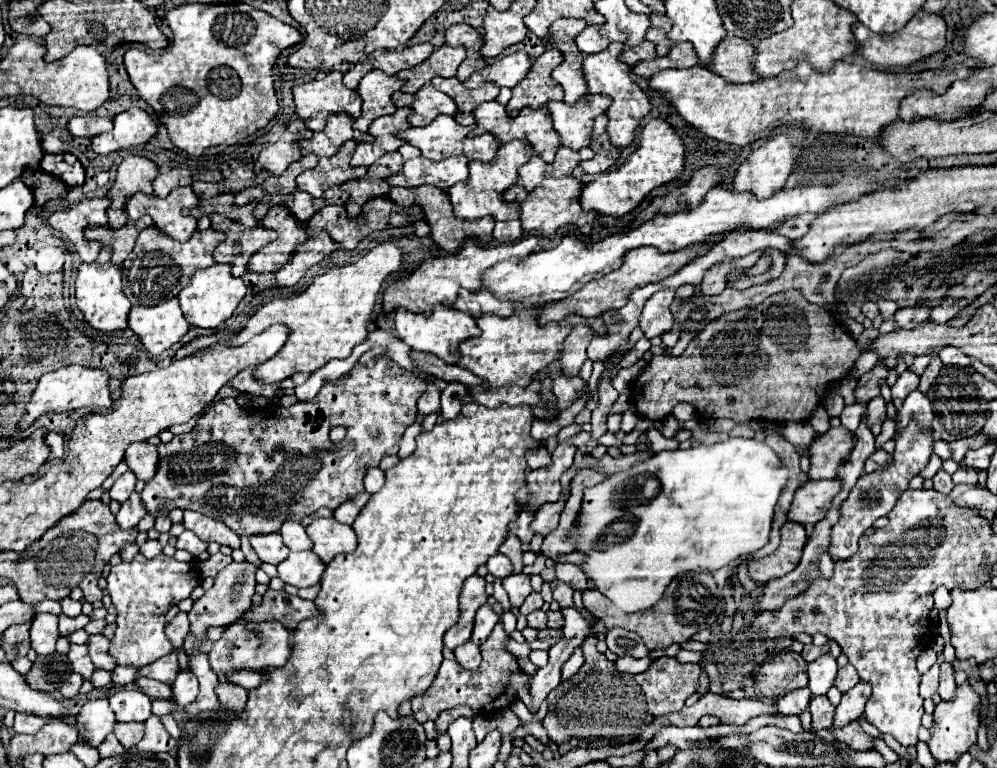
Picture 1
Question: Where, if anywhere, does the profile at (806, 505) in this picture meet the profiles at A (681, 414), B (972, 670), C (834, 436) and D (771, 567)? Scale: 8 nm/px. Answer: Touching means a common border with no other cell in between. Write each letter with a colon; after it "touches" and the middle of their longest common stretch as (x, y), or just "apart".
A: apart
B: apart
C: touches (823, 478)
D: touches (798, 522)

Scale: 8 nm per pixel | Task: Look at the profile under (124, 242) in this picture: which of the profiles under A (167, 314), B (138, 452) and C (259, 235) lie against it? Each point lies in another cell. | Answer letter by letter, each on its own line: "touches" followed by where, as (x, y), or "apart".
A: apart
B: apart
C: apart

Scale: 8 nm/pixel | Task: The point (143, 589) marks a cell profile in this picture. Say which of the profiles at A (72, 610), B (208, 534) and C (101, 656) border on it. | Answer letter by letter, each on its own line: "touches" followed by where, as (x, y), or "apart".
A: apart
B: apart
C: touches (110, 653)

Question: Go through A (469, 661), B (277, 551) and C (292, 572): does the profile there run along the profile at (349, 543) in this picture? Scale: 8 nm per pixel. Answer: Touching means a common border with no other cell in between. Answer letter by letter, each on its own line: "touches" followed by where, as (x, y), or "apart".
A: apart
B: apart
C: touches (318, 557)

